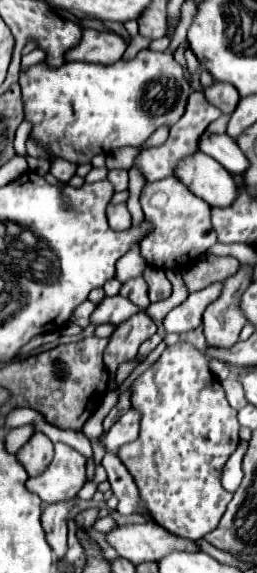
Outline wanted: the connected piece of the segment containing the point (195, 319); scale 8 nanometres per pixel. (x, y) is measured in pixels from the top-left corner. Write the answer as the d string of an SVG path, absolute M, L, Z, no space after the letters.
M219 282L219 284L211 284L203 290L199 290L195 294L189 294L189 298L183 304L173 308L165 316L165 320L163 320L165 332L181 334L181 332L201 326L201 316L203 316L205 308L221 294L221 288L223 288L223 284Z

